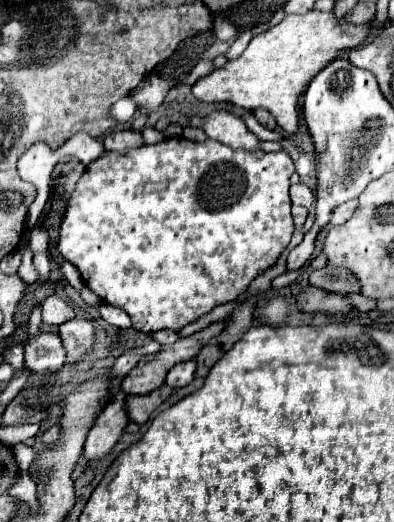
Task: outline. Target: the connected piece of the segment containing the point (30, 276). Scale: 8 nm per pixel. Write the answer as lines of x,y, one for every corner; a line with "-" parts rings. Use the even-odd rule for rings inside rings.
23,249
23,263
21,263
21,267
19,267
19,271
17,271
17,275
23,279
23,283
27,283
27,285
31,285
31,283
35,283
37,281
37,273
35,273
35,267
33,267
33,263
31,263
31,253
29,253
29,249

